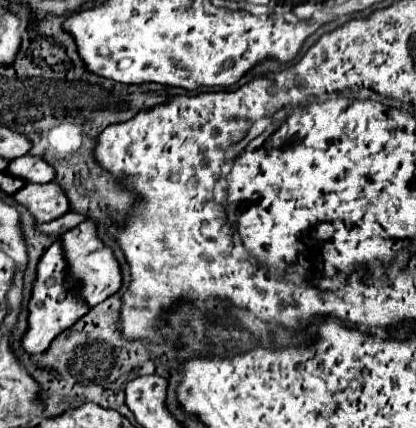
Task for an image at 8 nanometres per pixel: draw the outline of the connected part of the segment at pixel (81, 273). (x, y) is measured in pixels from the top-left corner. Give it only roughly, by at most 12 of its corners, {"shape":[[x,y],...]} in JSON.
{"shape":[[83,221],[59,237],[65,289],[93,307],[121,285],[119,263]]}

